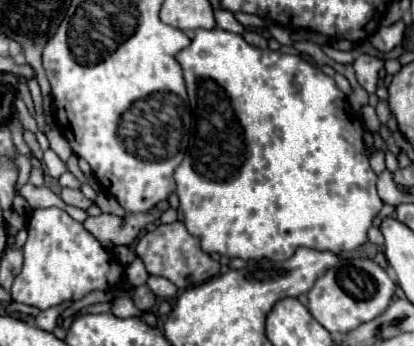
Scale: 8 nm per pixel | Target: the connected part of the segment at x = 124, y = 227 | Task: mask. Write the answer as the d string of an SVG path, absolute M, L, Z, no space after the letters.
M168 201L158 203L154 209L146 211L146 213L136 213L136 215L128 215L126 219L120 219L116 215L106 215L102 213L100 217L88 217L84 221L84 229L88 233L92 233L102 247L114 249L118 245L130 245L136 235L140 233L140 229L156 219L160 219L160 215L170 207Z

